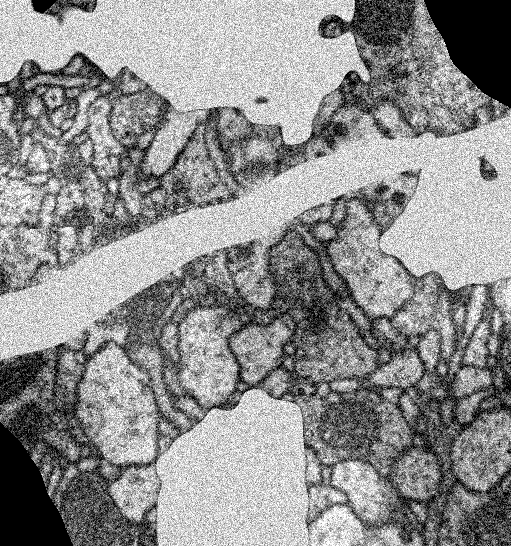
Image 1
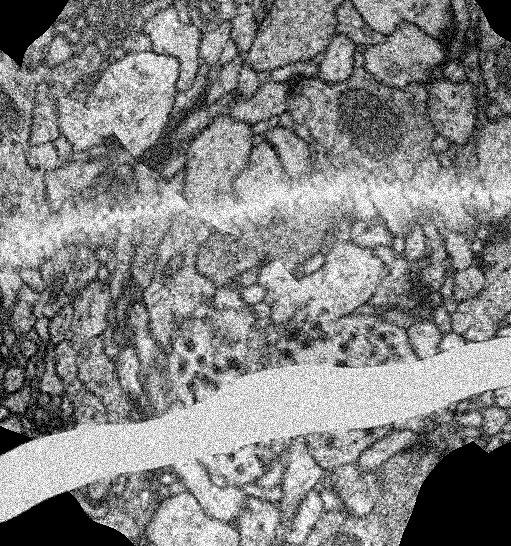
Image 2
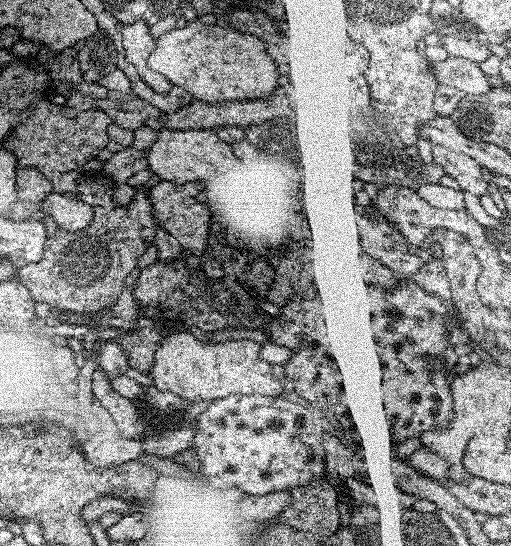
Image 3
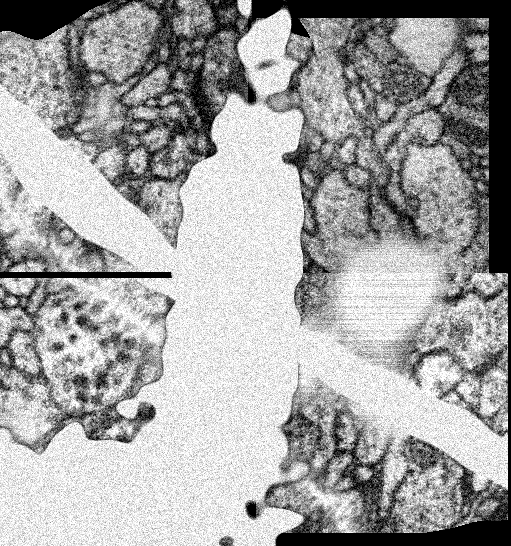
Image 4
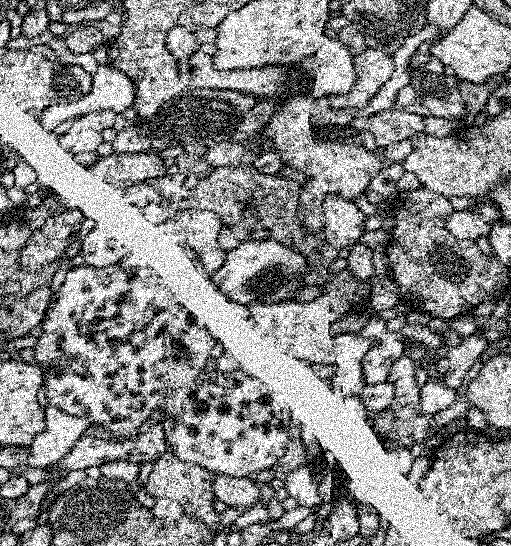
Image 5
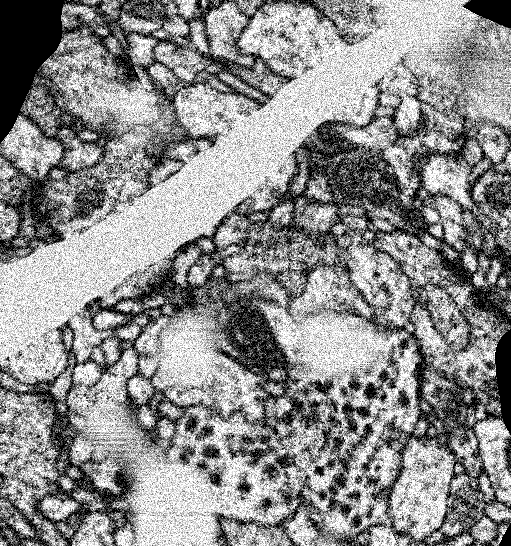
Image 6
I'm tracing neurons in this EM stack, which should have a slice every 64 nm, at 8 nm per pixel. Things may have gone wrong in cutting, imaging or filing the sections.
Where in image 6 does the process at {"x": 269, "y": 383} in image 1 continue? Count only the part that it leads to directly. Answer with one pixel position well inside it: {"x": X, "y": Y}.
{"x": 201, "y": 270}

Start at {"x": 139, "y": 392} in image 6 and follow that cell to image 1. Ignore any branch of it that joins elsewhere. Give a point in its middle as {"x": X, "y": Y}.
{"x": 429, "y": 347}

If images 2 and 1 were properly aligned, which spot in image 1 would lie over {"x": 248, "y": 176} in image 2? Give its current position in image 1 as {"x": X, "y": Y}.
{"x": 242, "y": 356}

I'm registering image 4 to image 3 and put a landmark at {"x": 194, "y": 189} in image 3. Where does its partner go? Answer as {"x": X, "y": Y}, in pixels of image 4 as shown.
{"x": 309, "y": 234}

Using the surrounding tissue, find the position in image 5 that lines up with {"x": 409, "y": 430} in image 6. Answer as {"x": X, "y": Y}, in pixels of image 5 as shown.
{"x": 39, "y": 359}

